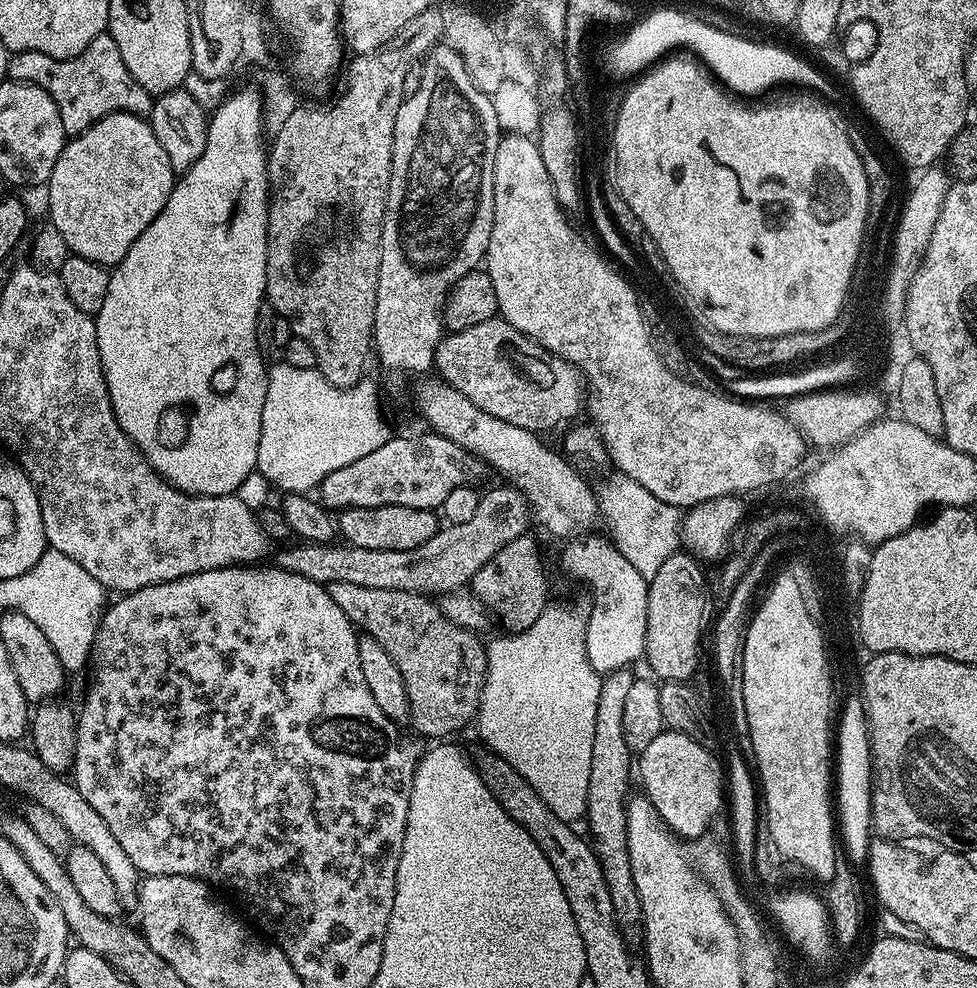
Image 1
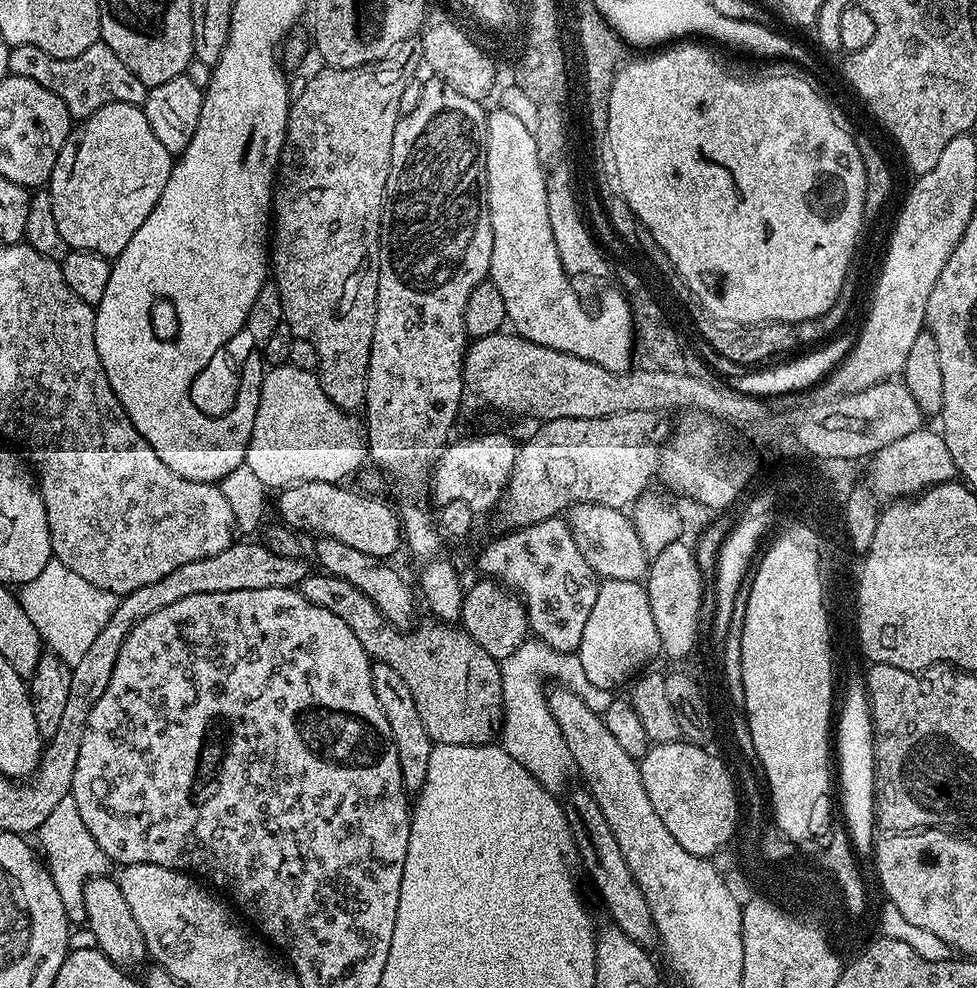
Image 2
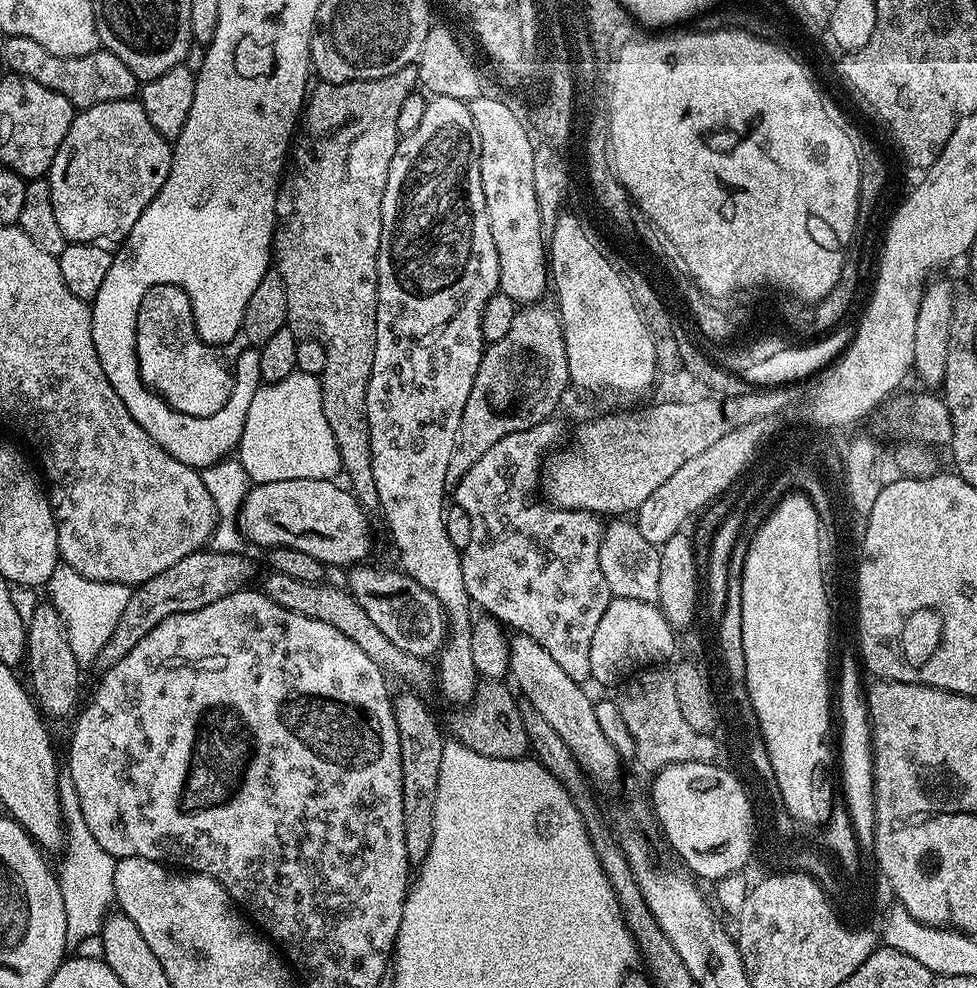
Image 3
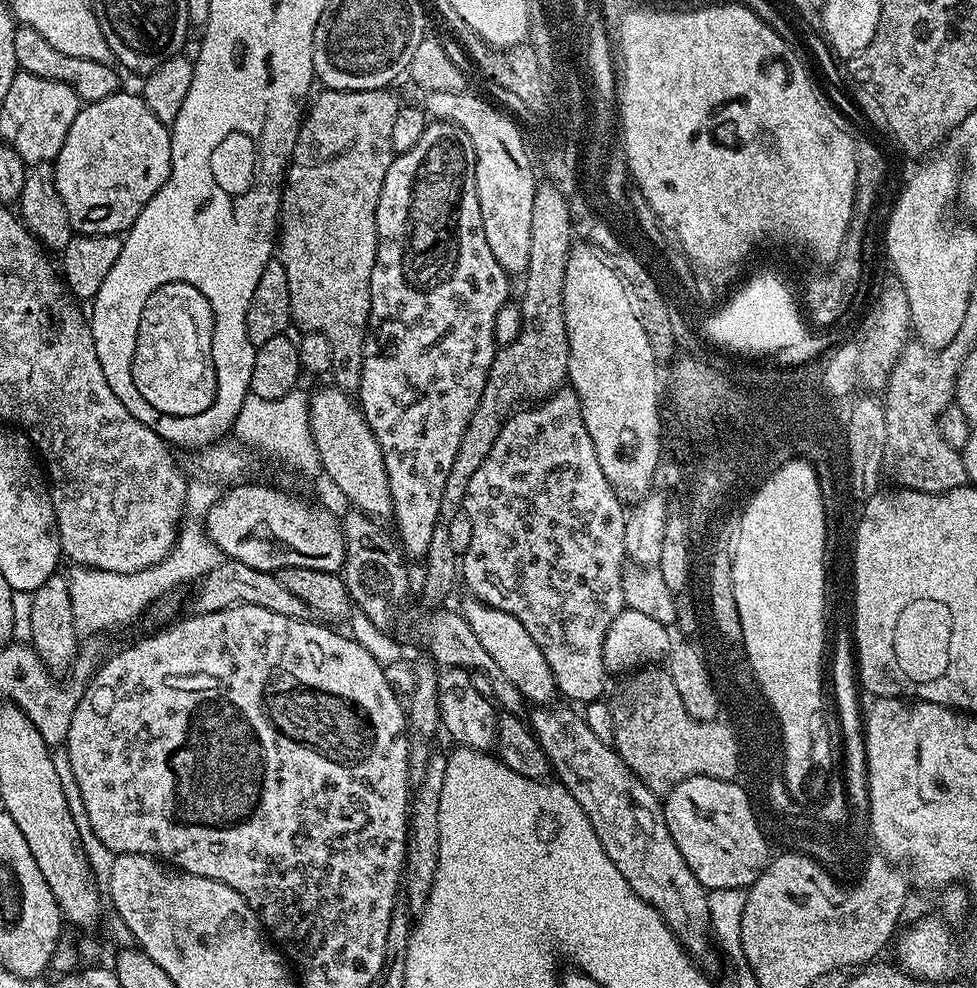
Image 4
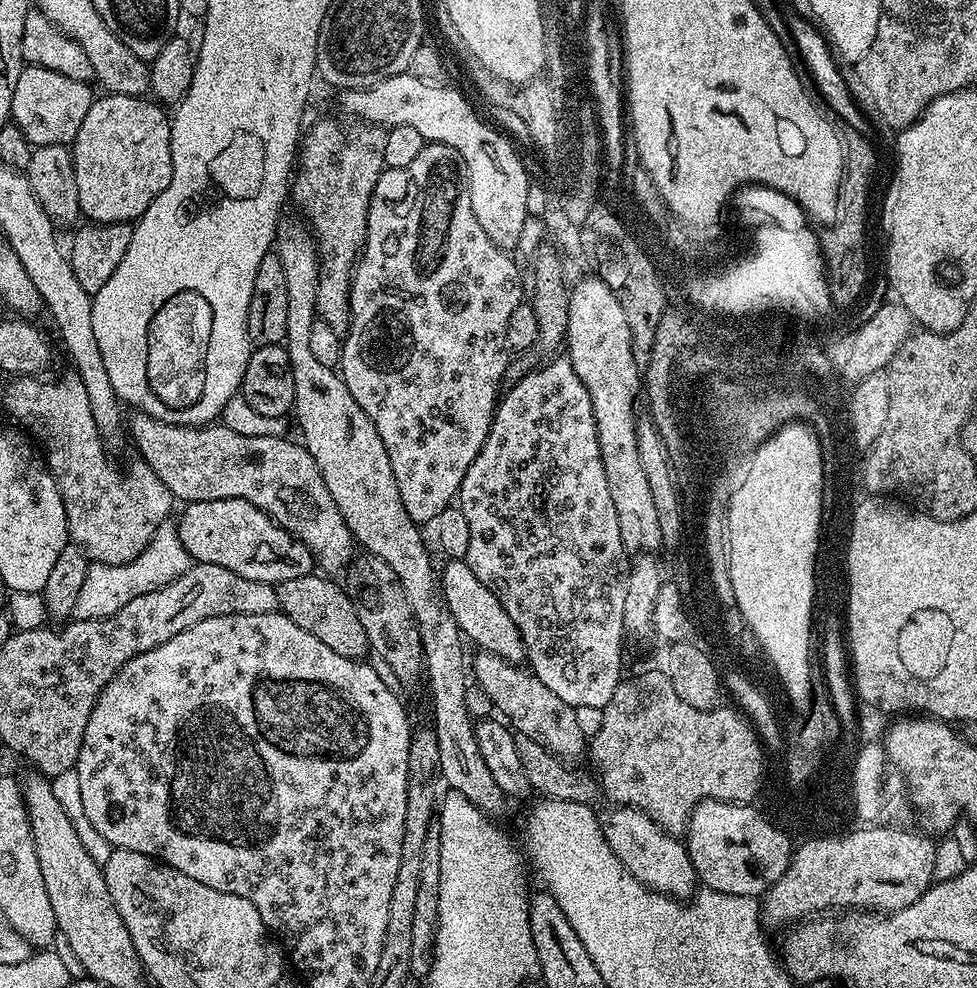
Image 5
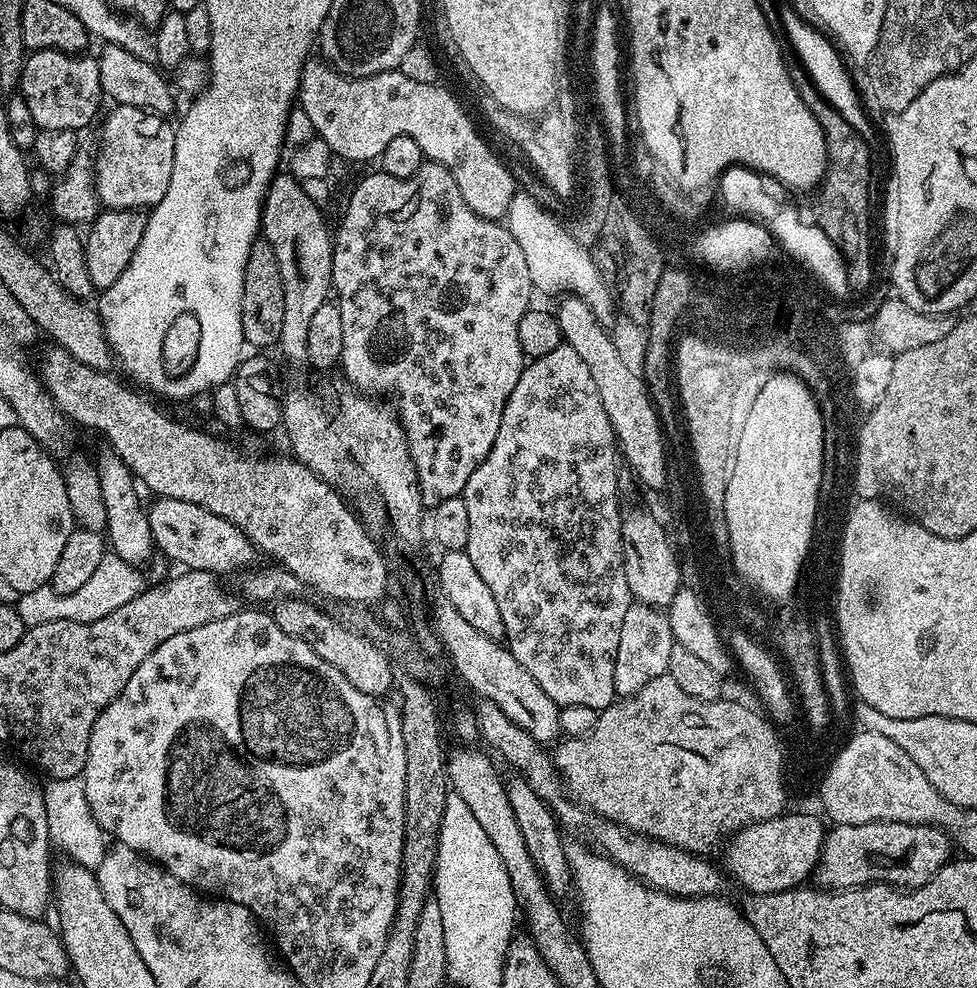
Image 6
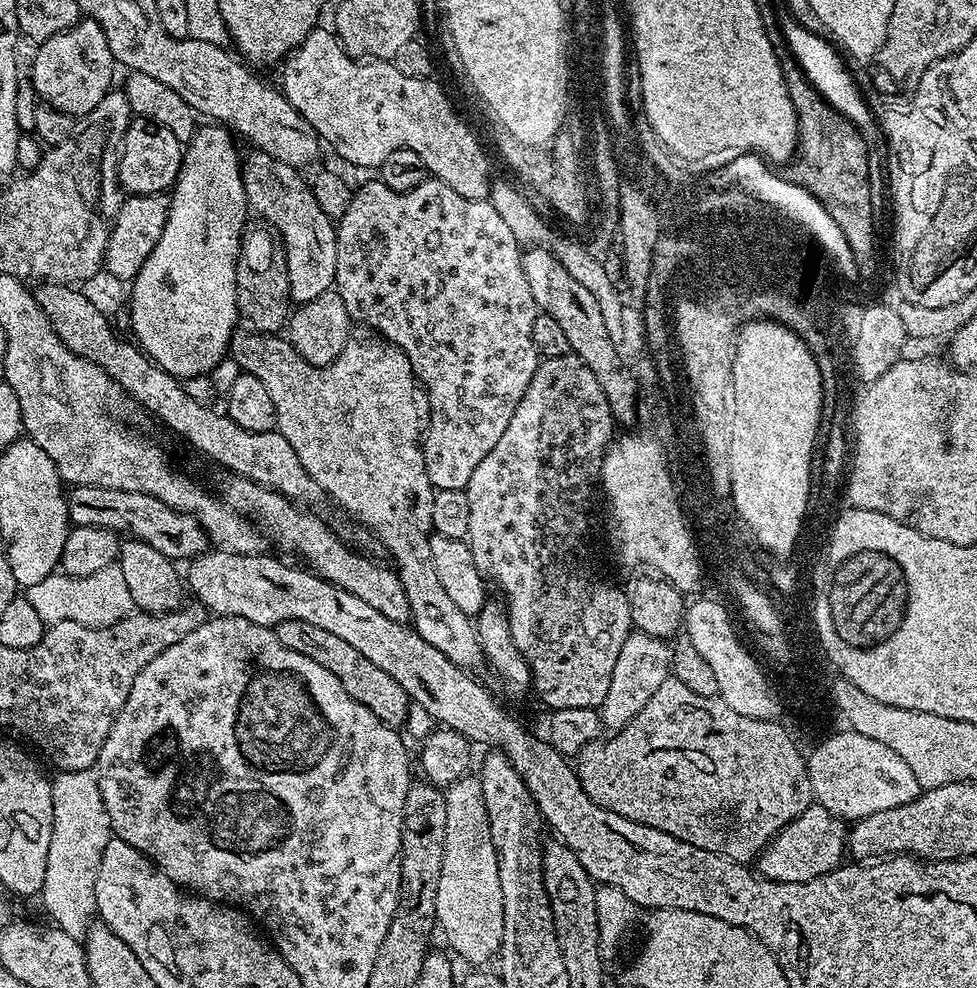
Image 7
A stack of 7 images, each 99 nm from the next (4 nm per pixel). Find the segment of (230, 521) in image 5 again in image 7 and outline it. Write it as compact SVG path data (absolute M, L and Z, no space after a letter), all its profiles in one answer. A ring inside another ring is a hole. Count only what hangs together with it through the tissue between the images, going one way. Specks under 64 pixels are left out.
M75 486L67 493L68 518L75 527L102 526L111 532L123 534L154 546L158 554L173 562L191 561L209 551L210 541L204 527L183 512L175 512L166 502L158 502L148 494L126 490L106 490L102 486Z

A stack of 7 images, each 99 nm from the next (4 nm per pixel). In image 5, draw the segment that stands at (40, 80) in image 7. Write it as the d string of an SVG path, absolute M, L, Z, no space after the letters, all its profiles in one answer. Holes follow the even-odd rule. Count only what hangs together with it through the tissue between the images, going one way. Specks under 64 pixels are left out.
M27 65L14 76L11 123L16 124L29 144L35 147L71 145L78 134L78 126L82 126L82 118L86 118L90 111L94 99L92 88L91 83L78 82L78 78L66 78L66 74L58 74L58 70Z

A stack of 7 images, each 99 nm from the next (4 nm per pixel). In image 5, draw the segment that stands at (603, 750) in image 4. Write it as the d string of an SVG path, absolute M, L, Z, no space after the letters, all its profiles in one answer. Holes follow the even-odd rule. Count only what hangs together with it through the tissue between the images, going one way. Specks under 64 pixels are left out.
M477 651L476 657L471 657L470 672L476 675L476 684L488 695L488 700L501 712L499 715L519 735L538 742L538 746L559 756L565 762L576 762L580 755L586 752L586 737L578 727L576 709L570 707L558 694L552 693L527 667L511 664L498 654ZM616 806L611 811L608 817L603 817L602 827L606 842L610 850L614 850L618 862L622 862L626 870L630 870L630 874L652 892L673 896L681 902L691 900L698 891L698 881L687 847L677 837L662 830L662 826L658 826L645 812L627 806Z

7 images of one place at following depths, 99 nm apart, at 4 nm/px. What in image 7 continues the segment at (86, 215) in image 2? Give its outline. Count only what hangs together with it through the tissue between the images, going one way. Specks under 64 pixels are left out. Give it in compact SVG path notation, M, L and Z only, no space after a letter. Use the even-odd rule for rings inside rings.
M133 119L128 129L124 131L124 143L118 152L118 183L125 193L134 196L155 196L164 194L175 184L180 173L180 164L184 161L184 148L166 126L158 126L149 120Z

